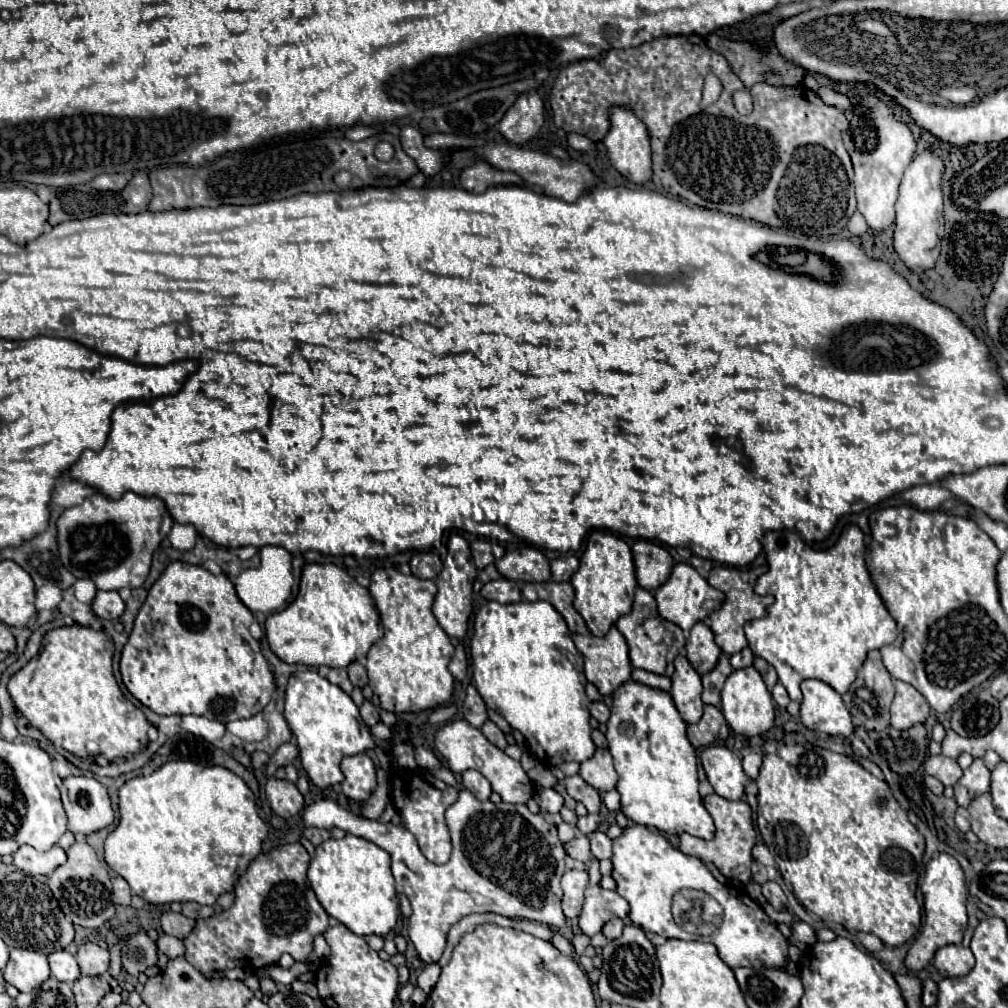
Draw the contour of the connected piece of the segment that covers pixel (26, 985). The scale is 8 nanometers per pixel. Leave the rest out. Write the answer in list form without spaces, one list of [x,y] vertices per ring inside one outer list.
[[[12,949],[10,961],[2,973],[4,979],[18,991],[32,991],[50,977],[50,967],[46,955],[42,953],[28,949]]]

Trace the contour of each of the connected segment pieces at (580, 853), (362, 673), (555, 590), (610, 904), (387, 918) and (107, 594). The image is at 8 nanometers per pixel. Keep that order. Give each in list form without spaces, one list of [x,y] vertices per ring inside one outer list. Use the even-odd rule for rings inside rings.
[[[586,835],[574,837],[574,839],[568,841],[564,847],[566,847],[566,853],[568,853],[572,859],[576,859],[576,861],[586,863],[586,861],[592,857],[592,853],[590,853],[590,843],[588,843],[588,837],[586,837]]]
[[[354,661],[354,663],[350,663],[350,665],[348,665],[348,677],[350,677],[352,685],[354,685],[354,687],[360,687],[360,689],[368,683],[366,669],[364,669],[364,665],[362,665],[362,663],[358,663],[358,661]]]
[[[546,581],[546,583],[524,583],[522,585],[522,595],[528,601],[548,601],[550,605],[554,605],[562,617],[568,623],[568,629],[572,633],[582,633],[588,635],[588,627],[584,623],[584,619],[580,617],[580,613],[574,609],[572,601],[574,601],[574,587],[570,583],[556,583],[556,581]]]
[[[600,889],[596,895],[586,897],[580,913],[580,929],[584,935],[592,937],[600,933],[602,925],[612,917],[624,919],[628,915],[628,909],[628,901],[620,897],[616,891]]]
[[[356,835],[320,843],[308,867],[308,881],[324,911],[346,925],[352,933],[360,937],[386,937],[394,929],[400,903],[390,871],[390,855],[378,845]]]
[[[98,591],[92,601],[92,611],[102,619],[116,619],[124,611],[124,601],[118,591]]]

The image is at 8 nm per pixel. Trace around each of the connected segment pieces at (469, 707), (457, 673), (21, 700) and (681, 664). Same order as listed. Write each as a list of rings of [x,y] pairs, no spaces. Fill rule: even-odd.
[[[470,685],[468,691],[466,691],[466,699],[464,699],[462,709],[464,709],[464,719],[466,719],[470,725],[474,725],[474,727],[484,725],[484,721],[488,719],[488,715],[486,715],[486,705],[484,705],[482,697],[478,695],[478,691],[476,691],[472,685]]]
[[[460,643],[456,645],[456,651],[454,651],[454,657],[452,657],[452,661],[450,661],[450,673],[454,675],[454,679],[458,679],[458,681],[462,681],[464,677],[466,677],[468,671],[468,656],[465,652],[465,647],[462,647]]]
[[[82,625],[52,629],[42,637],[40,653],[10,677],[8,693],[16,709],[30,721],[32,727],[40,729],[46,739],[50,739],[54,745],[70,751],[80,759],[88,757],[86,751],[88,741],[98,743],[100,753],[108,761],[124,757],[128,753],[136,753],[148,745],[146,731],[150,723],[146,721],[144,713],[122,695],[112,673],[112,655],[114,655],[114,643],[104,631],[94,631],[92,627],[82,627]]]
[[[678,655],[674,659],[674,675],[672,675],[672,687],[670,687],[670,697],[674,699],[674,705],[682,719],[686,723],[696,723],[702,717],[702,685],[700,685],[700,675],[692,669],[690,661],[684,655]]]

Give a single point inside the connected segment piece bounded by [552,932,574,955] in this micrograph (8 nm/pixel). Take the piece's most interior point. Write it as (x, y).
(561, 943)

